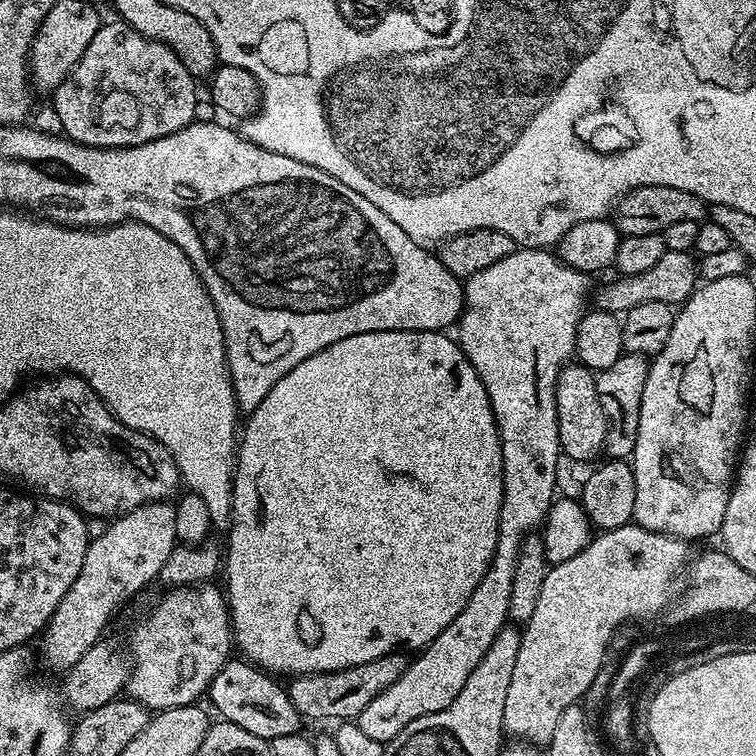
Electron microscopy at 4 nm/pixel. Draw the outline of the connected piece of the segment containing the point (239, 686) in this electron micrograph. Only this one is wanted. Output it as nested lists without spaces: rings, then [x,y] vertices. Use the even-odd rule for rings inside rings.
[[[236,658],[228,659],[207,690],[207,699],[212,699],[213,706],[224,715],[221,717],[227,723],[242,726],[242,730],[250,730],[250,734],[258,734],[258,738],[269,742],[274,738],[286,738],[286,734],[300,732],[302,717],[294,702],[290,702],[287,687],[263,668],[251,662],[243,663],[239,664]]]

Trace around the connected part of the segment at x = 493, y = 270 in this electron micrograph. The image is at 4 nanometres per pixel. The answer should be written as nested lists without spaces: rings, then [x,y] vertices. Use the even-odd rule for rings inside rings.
[[[517,247],[514,254],[506,254],[494,266],[486,266],[486,270],[478,270],[478,274],[467,277],[464,285],[464,312],[460,315],[458,343],[466,358],[474,366],[482,386],[486,386],[486,394],[490,398],[492,413],[496,419],[496,429],[500,431],[500,445],[504,459],[504,501],[500,507],[498,522],[498,542],[492,555],[492,564],[486,570],[482,582],[470,594],[470,602],[438,634],[431,640],[427,648],[419,653],[417,660],[413,659],[408,668],[394,682],[394,686],[386,686],[382,694],[378,694],[362,710],[358,718],[360,729],[370,738],[387,742],[402,734],[410,722],[422,718],[426,714],[434,714],[438,710],[446,710],[454,698],[466,686],[466,678],[470,678],[470,670],[482,662],[482,654],[490,650],[490,642],[498,638],[498,634],[509,623],[510,586],[514,586],[514,566],[518,562],[518,554],[525,536],[535,533],[548,518],[552,509],[552,501],[557,499],[556,467],[562,461],[560,439],[558,438],[558,410],[556,409],[556,383],[564,365],[573,359],[576,350],[576,327],[583,318],[594,292],[593,277],[586,272],[574,270],[570,265],[563,264],[555,251],[547,248]]]

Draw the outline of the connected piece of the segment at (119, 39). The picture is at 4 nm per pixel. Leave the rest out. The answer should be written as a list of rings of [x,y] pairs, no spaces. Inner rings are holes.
[[[108,22],[101,23],[100,29],[94,34],[94,38],[90,38],[90,46],[86,46],[82,58],[78,58],[78,62],[70,70],[70,74],[66,74],[66,78],[63,82],[51,93],[52,100],[50,100],[50,107],[54,110],[58,110],[58,118],[62,121],[62,126],[64,127],[63,135],[73,140],[75,144],[84,144],[87,148],[129,148],[130,146],[142,146],[146,142],[154,142],[158,138],[166,138],[166,134],[174,134],[197,119],[197,81],[186,70],[186,66],[182,66],[182,62],[178,62],[178,54],[174,54],[174,50],[170,50],[170,46],[166,46],[162,42],[151,40],[142,34],[138,34],[138,30],[134,30],[129,24],[123,22],[115,23],[116,24],[108,24]],[[168,76],[180,76],[180,84],[171,84],[171,82],[168,81]]]

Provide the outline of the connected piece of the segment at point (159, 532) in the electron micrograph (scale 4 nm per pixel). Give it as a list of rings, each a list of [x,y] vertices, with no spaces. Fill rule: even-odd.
[[[155,500],[153,504],[143,504],[134,510],[117,516],[111,521],[112,524],[101,536],[91,537],[86,558],[82,558],[82,570],[78,570],[78,578],[70,582],[70,590],[62,594],[62,602],[54,610],[54,614],[48,620],[48,626],[42,633],[44,641],[38,648],[38,656],[44,659],[48,668],[53,668],[59,674],[64,674],[72,668],[76,662],[92,646],[98,643],[105,635],[104,627],[112,620],[112,615],[123,606],[127,600],[138,595],[148,583],[159,577],[166,558],[170,558],[170,552],[178,545],[176,531],[174,530],[175,507],[163,500]]]

